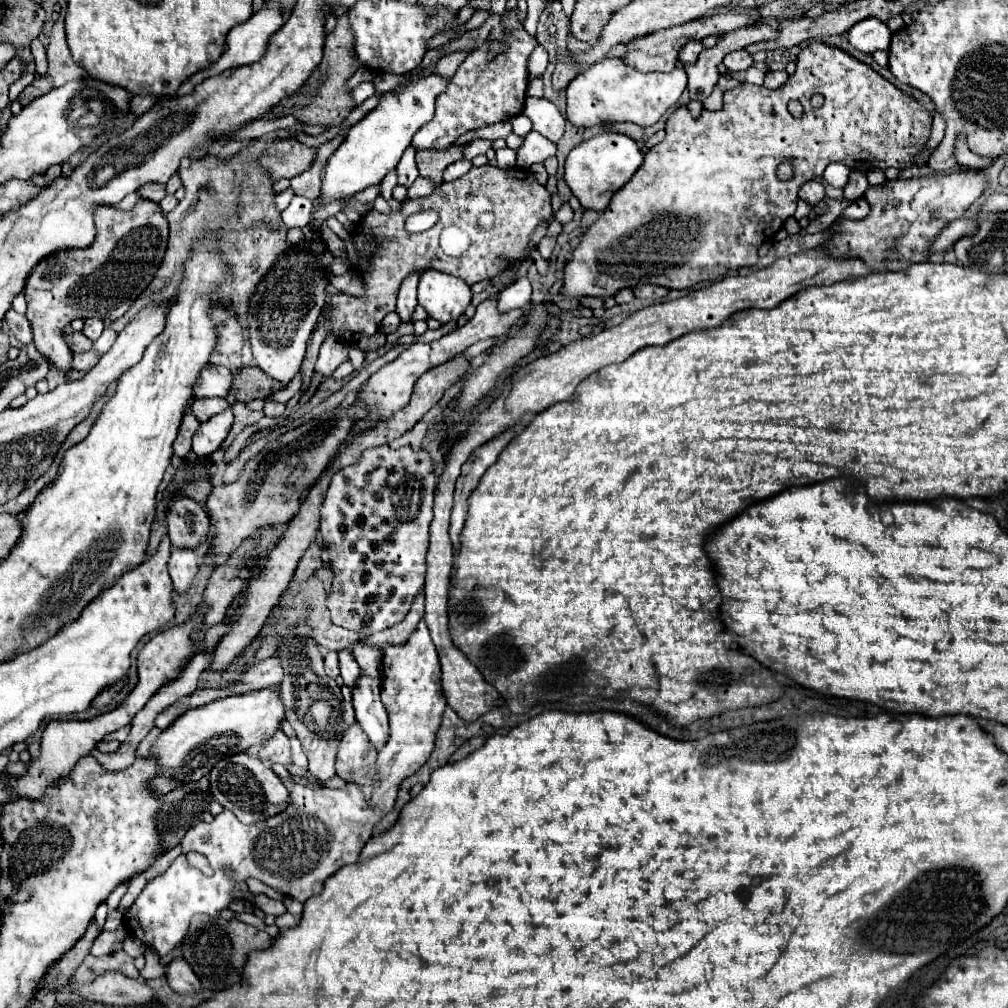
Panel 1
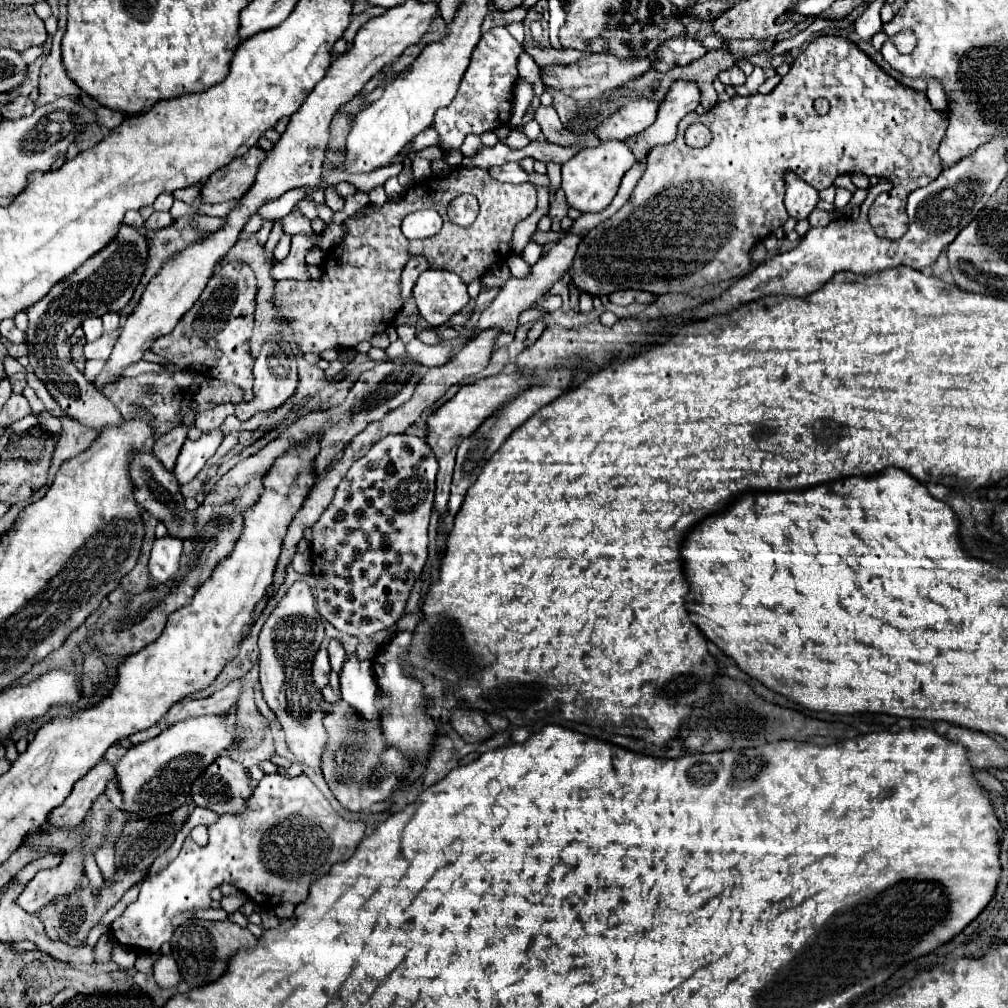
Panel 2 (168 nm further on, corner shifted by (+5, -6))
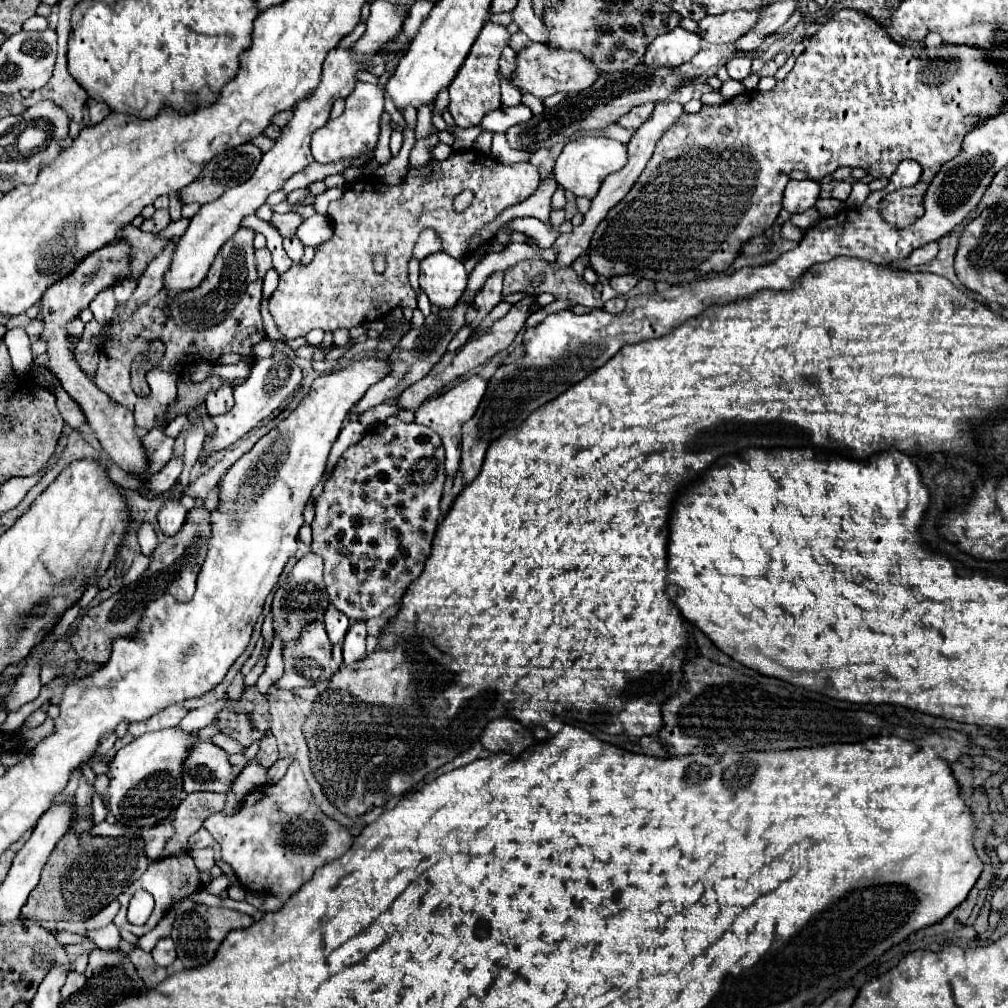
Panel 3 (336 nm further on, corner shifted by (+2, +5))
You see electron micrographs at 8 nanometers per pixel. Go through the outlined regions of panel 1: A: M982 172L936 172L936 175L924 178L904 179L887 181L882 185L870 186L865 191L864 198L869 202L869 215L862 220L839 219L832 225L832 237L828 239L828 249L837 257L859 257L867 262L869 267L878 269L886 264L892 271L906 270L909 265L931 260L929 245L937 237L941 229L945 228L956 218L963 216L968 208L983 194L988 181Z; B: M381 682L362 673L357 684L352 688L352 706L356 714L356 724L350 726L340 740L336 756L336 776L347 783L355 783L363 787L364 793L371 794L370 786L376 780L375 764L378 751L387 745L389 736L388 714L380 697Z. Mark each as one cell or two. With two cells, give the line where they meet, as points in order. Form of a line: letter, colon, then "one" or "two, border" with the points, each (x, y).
A: one
B: two, border (356, 723), (366, 735), (368, 741), (378, 750)

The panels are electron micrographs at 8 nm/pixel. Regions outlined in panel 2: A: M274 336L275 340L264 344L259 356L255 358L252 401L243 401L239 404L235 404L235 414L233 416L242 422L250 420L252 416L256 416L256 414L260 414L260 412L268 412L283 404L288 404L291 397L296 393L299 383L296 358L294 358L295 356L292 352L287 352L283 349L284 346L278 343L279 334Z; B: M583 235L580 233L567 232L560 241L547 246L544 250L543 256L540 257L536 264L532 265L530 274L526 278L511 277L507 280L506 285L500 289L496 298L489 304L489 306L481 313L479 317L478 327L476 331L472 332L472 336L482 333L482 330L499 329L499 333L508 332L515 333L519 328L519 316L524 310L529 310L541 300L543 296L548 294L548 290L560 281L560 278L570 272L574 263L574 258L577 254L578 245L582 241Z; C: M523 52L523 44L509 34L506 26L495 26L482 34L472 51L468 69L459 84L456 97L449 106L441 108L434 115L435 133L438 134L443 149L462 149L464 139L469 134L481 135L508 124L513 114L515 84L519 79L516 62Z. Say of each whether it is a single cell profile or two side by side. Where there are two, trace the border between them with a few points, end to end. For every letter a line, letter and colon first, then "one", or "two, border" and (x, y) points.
A: one
B: one
C: one

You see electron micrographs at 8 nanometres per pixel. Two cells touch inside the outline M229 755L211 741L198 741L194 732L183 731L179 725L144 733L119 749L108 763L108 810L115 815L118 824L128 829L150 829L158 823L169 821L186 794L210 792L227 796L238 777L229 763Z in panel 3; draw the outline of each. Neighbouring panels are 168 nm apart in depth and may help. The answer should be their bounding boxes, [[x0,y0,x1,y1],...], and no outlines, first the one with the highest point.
[[108,725,197,829],[183,741,237,796]]

